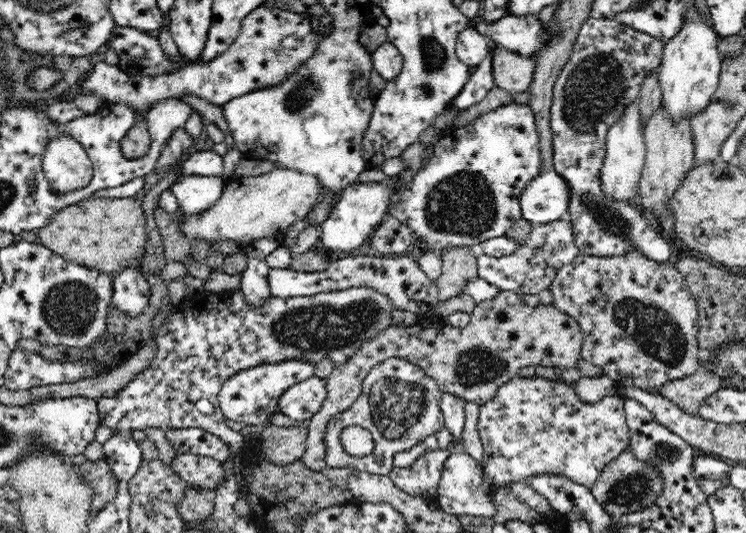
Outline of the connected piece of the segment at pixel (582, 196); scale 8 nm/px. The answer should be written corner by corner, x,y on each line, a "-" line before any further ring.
586,18
580,26
573,51
564,68
559,72
553,88
551,106
552,147
554,148
555,170
571,190
567,219
571,223
574,243
579,254
594,256
622,256
628,250
637,250
642,256
656,260
660,264
668,262
672,256
672,247
666,238
659,235
646,221
639,206
632,207
629,202
616,201
606,197
600,183
600,172
606,158
606,137
608,130
620,120
626,108
636,100
642,88
642,82
650,71
658,71
663,55
664,40
654,38
645,32
634,30
614,18

